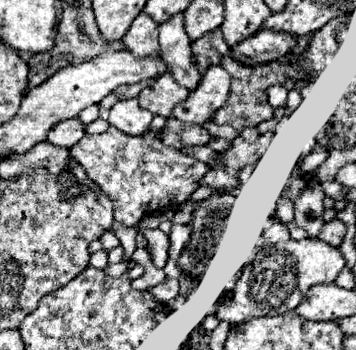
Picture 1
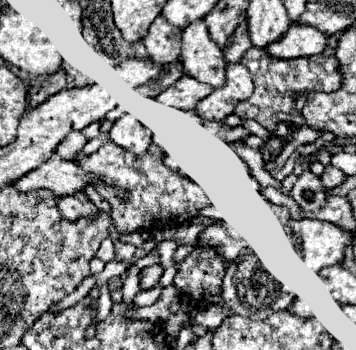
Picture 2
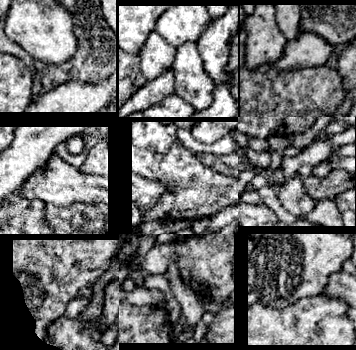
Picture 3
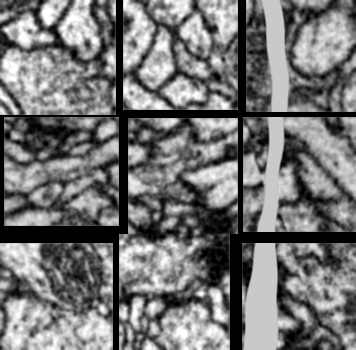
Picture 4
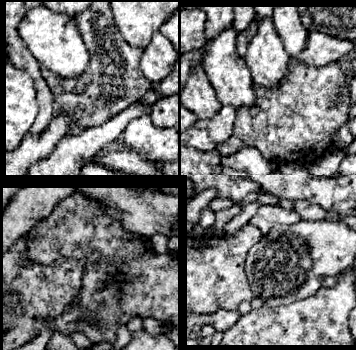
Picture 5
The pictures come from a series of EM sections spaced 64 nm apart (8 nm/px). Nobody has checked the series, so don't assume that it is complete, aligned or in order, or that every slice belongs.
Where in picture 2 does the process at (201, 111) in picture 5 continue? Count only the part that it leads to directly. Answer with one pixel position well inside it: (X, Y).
(203, 61)

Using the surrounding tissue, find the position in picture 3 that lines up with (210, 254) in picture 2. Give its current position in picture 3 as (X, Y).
(218, 236)

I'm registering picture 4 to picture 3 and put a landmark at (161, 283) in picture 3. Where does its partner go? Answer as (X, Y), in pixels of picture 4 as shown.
(168, 279)

